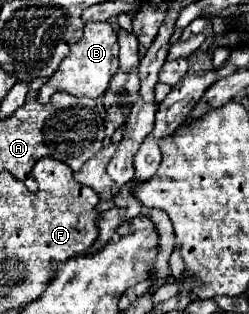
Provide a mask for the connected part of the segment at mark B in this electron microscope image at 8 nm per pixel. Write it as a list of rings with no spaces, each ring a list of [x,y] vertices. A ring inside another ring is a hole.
[[[86,22],[84,36],[70,46],[70,54],[62,60],[56,74],[40,88],[38,102],[48,104],[54,92],[68,92],[72,96],[98,98],[106,92],[110,78],[118,70],[118,34],[110,22]]]

